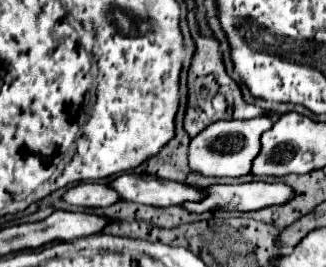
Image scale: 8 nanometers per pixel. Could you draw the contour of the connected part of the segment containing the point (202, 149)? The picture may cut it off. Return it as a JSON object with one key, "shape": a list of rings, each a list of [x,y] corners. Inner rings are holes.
{"shape":[[[269,116],[251,118],[251,120],[219,120],[207,126],[199,136],[189,144],[189,166],[203,176],[231,176],[239,178],[251,172],[253,158],[259,154],[259,138],[273,126]]]}

